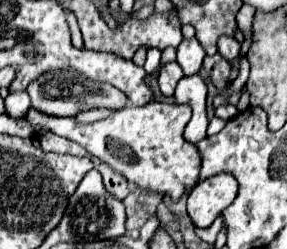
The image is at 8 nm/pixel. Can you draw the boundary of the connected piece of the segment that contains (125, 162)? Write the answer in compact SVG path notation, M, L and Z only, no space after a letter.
M150 102L146 106L126 106L92 124L78 124L74 118L56 118L36 108L30 108L24 114L24 120L28 120L36 132L46 130L78 142L92 156L112 166L138 188L162 192L168 194L172 200L178 200L186 190L196 184L196 178L200 174L200 154L196 146L186 142L182 136L190 114L190 106Z

